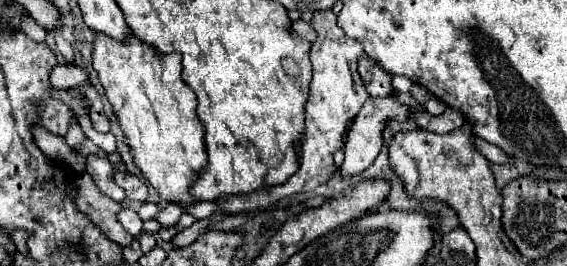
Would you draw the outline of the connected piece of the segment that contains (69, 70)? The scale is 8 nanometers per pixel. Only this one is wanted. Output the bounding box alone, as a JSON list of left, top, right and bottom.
[51,64,89,90]

